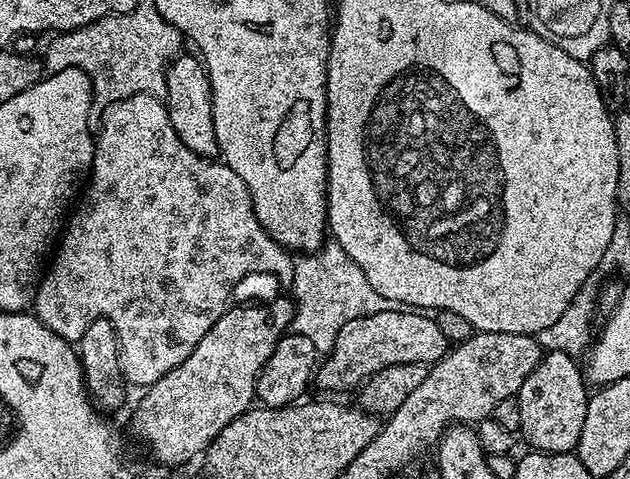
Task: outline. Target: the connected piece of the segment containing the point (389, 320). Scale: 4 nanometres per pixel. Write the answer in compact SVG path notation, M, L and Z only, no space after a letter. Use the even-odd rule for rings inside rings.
M403 310L370 313L366 317L354 317L354 321L346 321L342 329L338 329L338 337L334 337L334 345L323 356L322 362L314 372L315 386L324 391L348 391L359 388L373 373L386 369L390 365L402 365L411 362L431 365L443 359L450 350L448 338L438 329L435 318L428 313L408 313Z

